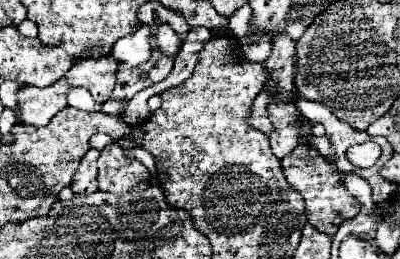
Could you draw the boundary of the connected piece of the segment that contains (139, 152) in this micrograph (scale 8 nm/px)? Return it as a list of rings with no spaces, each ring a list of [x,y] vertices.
[[[136,146],[136,148],[130,148],[130,150],[124,150],[124,154],[126,154],[128,158],[132,158],[132,160],[138,160],[140,164],[144,164],[144,166],[148,168],[148,172],[150,172],[152,176],[156,176],[154,158],[152,158],[152,154],[148,154],[148,150],[144,150],[144,148]]]

